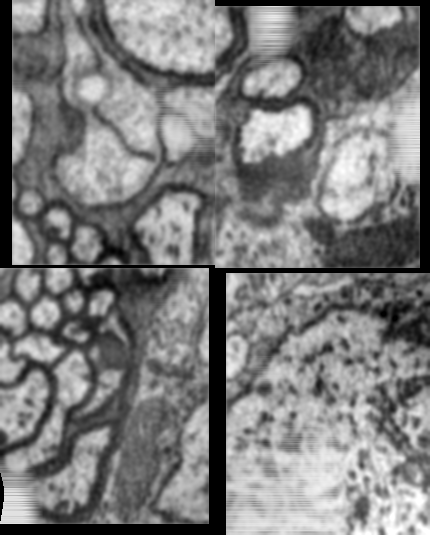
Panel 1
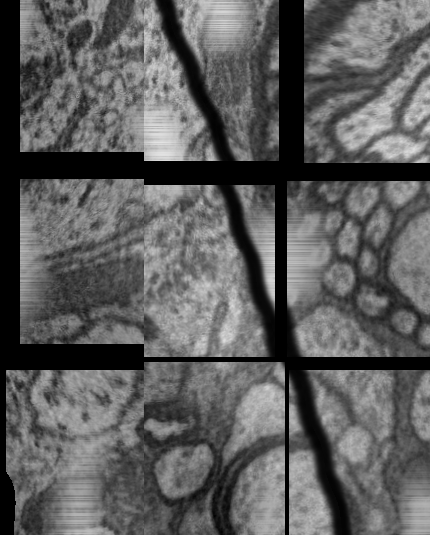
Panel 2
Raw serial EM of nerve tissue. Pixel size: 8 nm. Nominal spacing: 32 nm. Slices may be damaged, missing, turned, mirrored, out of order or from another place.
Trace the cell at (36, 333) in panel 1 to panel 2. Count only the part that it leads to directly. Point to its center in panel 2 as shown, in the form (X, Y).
(395, 147)

